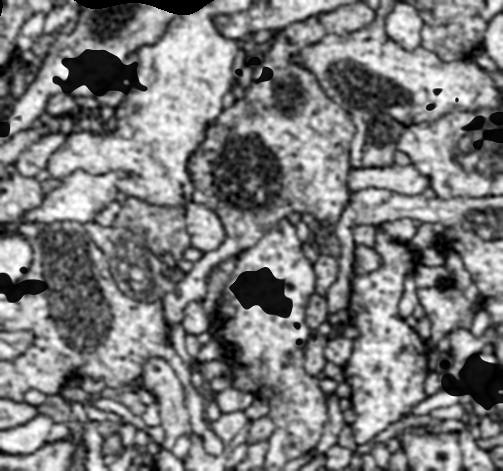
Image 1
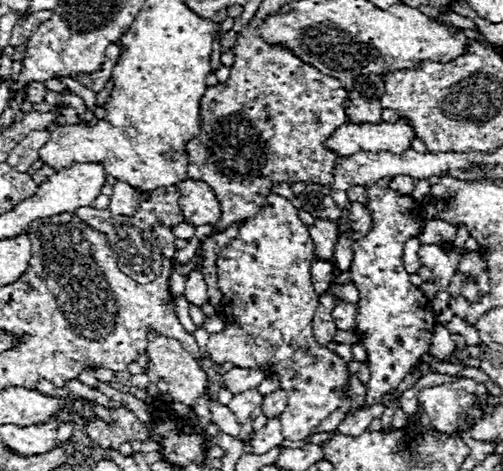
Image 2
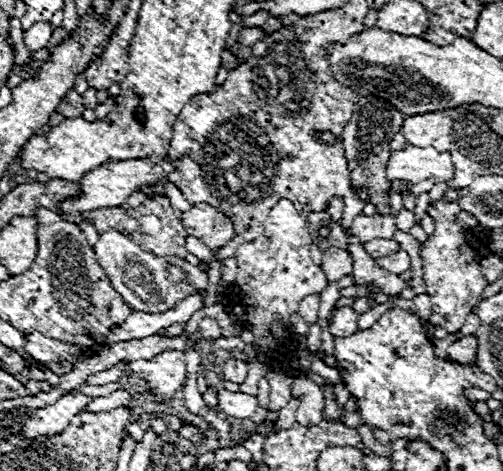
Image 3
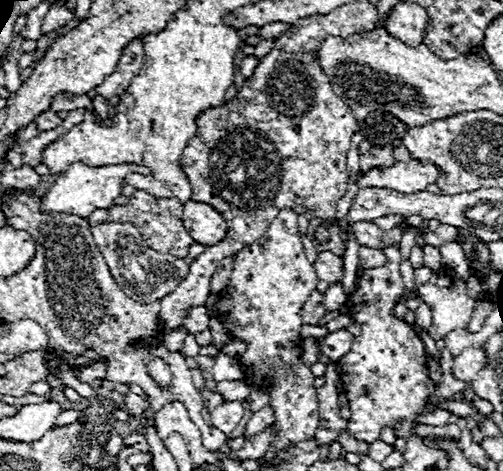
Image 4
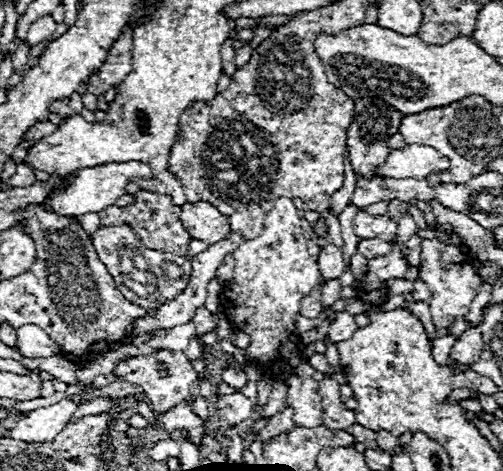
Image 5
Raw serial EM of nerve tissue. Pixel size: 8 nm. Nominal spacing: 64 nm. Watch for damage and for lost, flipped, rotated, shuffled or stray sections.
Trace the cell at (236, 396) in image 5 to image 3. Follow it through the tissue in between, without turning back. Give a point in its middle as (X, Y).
(234, 405)

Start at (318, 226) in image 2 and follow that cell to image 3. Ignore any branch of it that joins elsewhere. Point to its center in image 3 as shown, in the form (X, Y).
(337, 263)

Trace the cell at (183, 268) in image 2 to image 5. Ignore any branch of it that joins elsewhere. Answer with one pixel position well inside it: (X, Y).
(279, 131)

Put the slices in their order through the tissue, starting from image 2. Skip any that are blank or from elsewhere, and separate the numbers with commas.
2, 1, 4, 5, 3

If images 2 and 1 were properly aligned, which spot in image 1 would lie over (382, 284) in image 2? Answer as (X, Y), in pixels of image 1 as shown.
(377, 324)

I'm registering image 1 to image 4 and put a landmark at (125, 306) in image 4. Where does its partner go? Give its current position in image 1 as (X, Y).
(127, 312)

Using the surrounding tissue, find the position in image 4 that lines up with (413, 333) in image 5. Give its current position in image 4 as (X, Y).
(411, 346)

